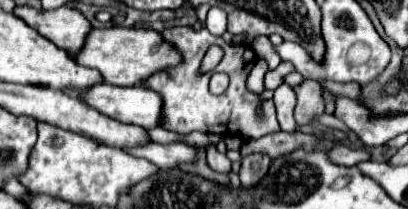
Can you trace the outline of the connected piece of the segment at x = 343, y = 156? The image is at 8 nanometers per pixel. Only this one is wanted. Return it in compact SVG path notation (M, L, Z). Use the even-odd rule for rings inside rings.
M339 145L339 149L331 149L329 157L339 163L339 165L357 165L359 161L369 161L371 155L367 149L351 149L351 147L345 147L345 145Z

